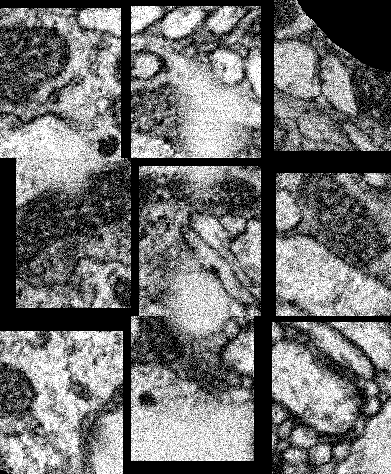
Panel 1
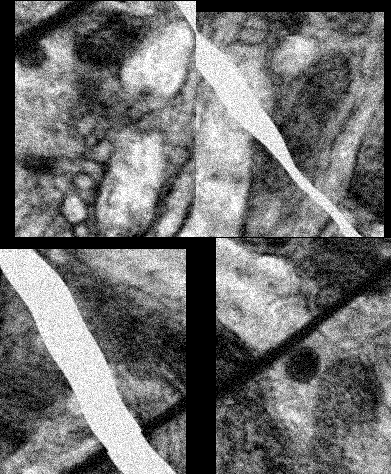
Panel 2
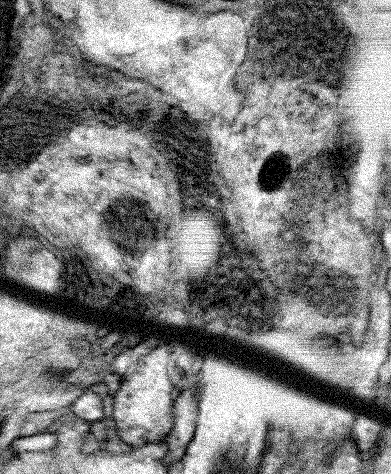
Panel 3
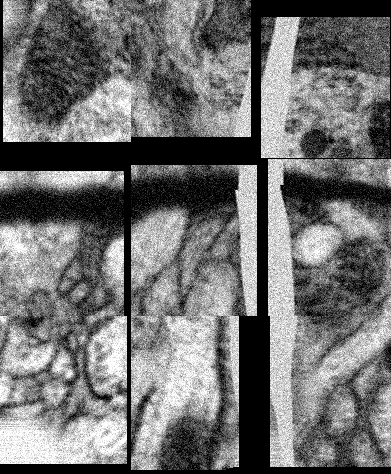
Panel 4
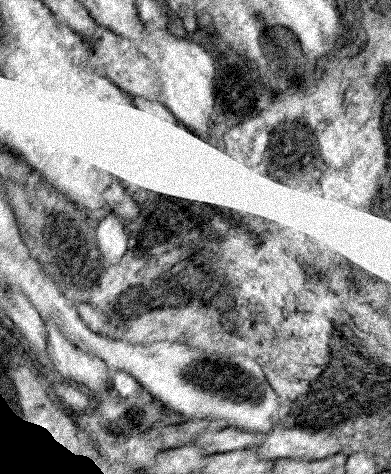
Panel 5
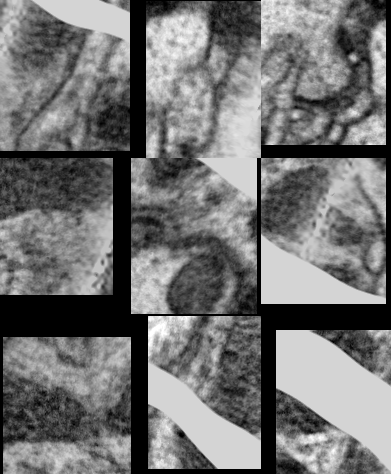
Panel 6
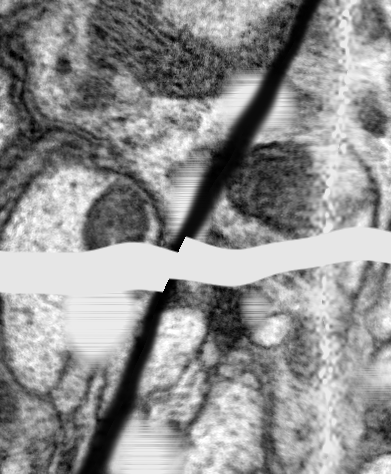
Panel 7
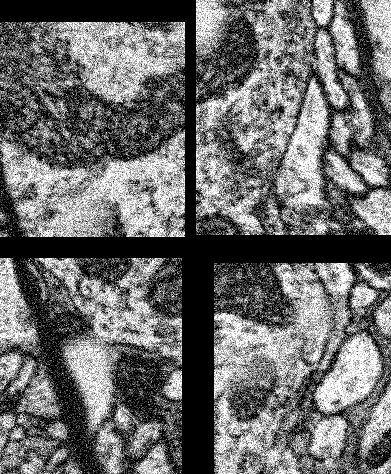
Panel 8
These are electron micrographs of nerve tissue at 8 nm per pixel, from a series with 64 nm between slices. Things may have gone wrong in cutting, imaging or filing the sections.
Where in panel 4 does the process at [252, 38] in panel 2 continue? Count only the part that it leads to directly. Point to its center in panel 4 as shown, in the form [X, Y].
[227, 242]

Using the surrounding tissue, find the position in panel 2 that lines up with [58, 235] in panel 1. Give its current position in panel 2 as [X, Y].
[173, 369]

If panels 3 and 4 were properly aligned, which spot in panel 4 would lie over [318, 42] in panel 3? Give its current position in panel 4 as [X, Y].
[352, 28]

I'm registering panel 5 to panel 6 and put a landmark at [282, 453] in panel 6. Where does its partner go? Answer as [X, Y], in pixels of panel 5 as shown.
[260, 114]

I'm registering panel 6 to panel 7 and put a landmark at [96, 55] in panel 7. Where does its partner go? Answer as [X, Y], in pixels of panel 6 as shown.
[226, 383]

